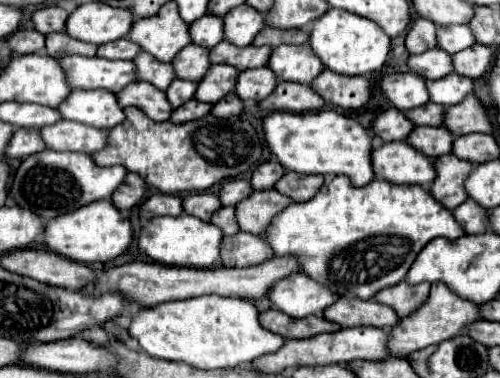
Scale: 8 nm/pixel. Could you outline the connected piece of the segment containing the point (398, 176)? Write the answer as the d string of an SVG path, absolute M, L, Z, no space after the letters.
M408 141L384 143L380 149L374 149L372 165L376 177L390 183L414 183L428 187L436 179L432 161Z

